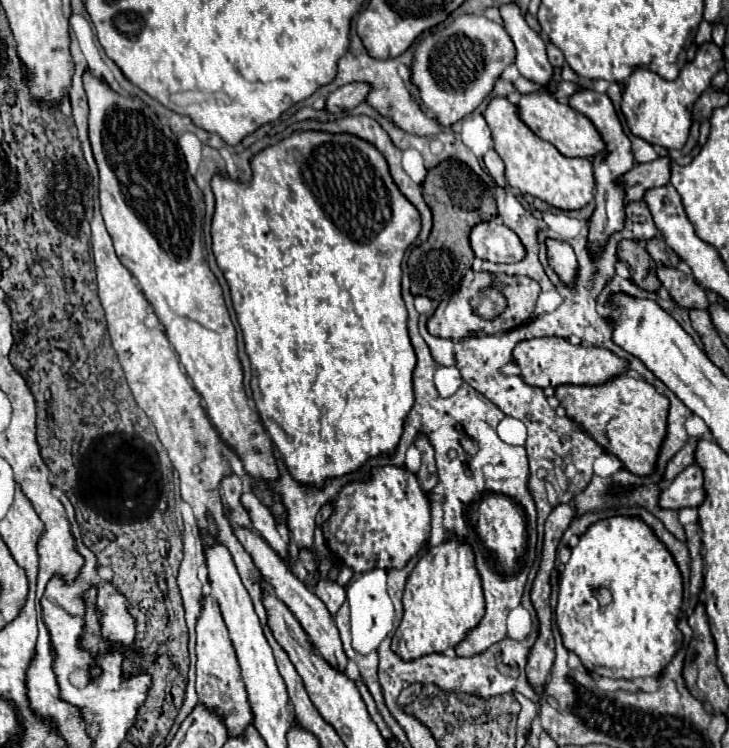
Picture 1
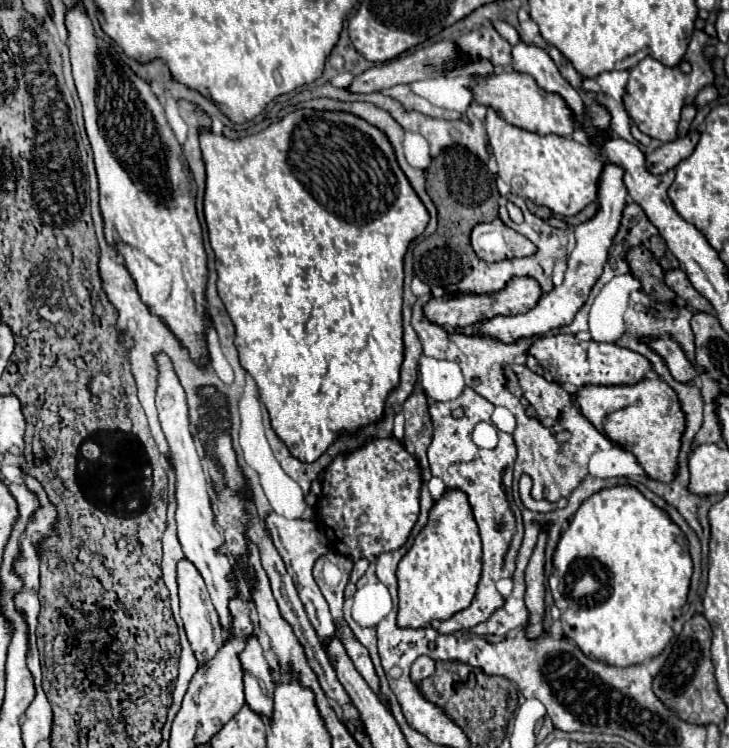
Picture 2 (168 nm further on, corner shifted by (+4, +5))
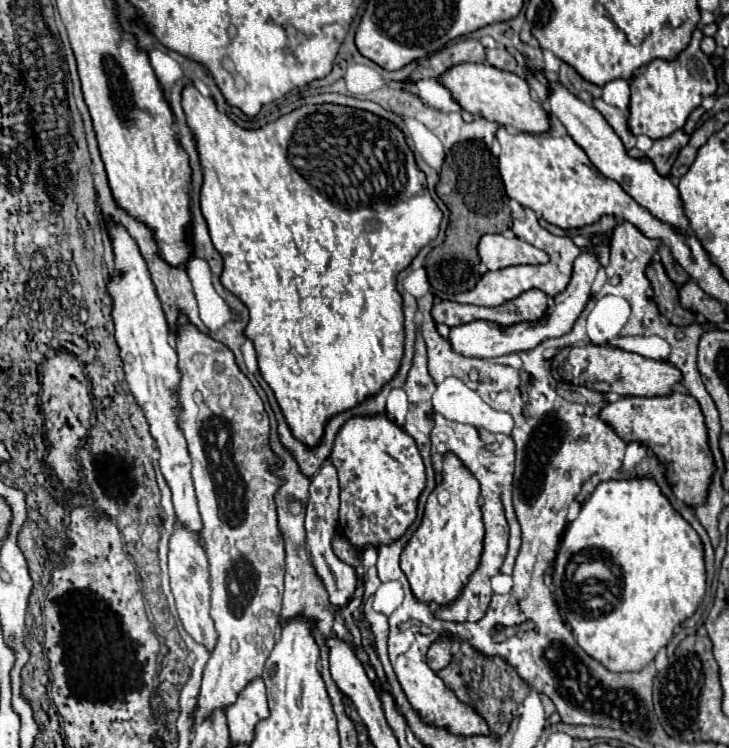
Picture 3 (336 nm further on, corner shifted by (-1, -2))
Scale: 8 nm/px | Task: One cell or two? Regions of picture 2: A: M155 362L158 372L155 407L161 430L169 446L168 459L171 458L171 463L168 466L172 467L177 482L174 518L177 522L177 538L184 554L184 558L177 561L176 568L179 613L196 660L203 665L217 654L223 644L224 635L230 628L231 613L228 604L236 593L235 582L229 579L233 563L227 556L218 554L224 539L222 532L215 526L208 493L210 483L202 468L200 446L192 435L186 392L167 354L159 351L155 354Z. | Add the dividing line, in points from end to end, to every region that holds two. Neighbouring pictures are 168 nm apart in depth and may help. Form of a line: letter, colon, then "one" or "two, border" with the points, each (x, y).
A: two, border (184, 558), (194, 565), (202, 578), (221, 628), (225, 632)

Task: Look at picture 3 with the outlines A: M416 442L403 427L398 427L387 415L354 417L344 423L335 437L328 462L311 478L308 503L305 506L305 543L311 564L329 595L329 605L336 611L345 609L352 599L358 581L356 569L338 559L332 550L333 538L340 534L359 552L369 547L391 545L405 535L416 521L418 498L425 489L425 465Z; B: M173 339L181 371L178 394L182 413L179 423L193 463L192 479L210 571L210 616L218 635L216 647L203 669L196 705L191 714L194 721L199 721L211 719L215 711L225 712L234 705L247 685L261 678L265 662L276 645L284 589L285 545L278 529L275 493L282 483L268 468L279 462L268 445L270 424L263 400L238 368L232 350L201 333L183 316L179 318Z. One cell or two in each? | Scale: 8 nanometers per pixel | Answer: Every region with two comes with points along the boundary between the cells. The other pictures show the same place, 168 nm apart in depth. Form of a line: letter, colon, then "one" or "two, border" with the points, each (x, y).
A: two, border (328, 460), (335, 469), (339, 489), (336, 516), (337, 533)
B: one

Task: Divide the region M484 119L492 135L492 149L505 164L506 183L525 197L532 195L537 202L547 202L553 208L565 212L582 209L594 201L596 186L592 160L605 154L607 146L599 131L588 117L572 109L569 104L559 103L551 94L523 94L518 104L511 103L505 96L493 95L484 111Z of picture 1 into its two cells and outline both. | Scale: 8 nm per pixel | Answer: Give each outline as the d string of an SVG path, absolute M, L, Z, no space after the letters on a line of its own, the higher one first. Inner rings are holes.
M523 94L517 107L521 120L527 124L527 128L544 141L551 143L564 157L581 157L593 160L593 157L605 154L607 151L603 138L590 119L572 109L569 104L559 103L551 94Z
M493 95L484 111L484 119L492 135L492 149L505 164L506 183L525 197L532 195L537 202L547 202L565 212L582 209L594 201L596 186L592 160L564 157L551 143L527 128L521 120L517 104L505 96Z

